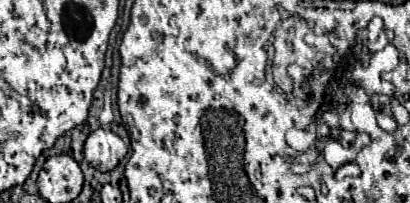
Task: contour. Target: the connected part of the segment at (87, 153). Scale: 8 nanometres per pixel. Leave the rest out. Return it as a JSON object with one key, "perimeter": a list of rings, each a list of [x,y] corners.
{"perimeter":[[[96,129],[84,143],[84,159],[98,171],[112,171],[128,153],[124,141],[110,129]]]}

